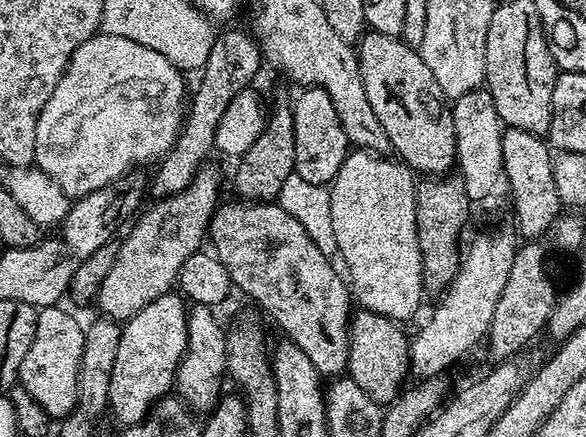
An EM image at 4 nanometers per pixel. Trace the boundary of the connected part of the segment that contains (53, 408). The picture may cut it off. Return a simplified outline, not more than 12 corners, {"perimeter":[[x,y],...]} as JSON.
{"perimeter":[[41,308],[18,384],[49,418],[74,410],[85,329]]}

